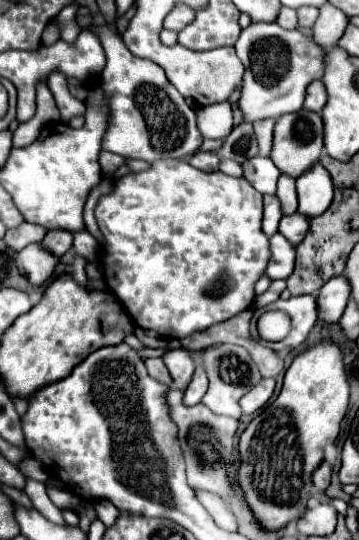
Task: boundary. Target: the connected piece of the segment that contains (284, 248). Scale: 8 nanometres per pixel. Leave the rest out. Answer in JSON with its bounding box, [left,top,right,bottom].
[266,232,296,278]

